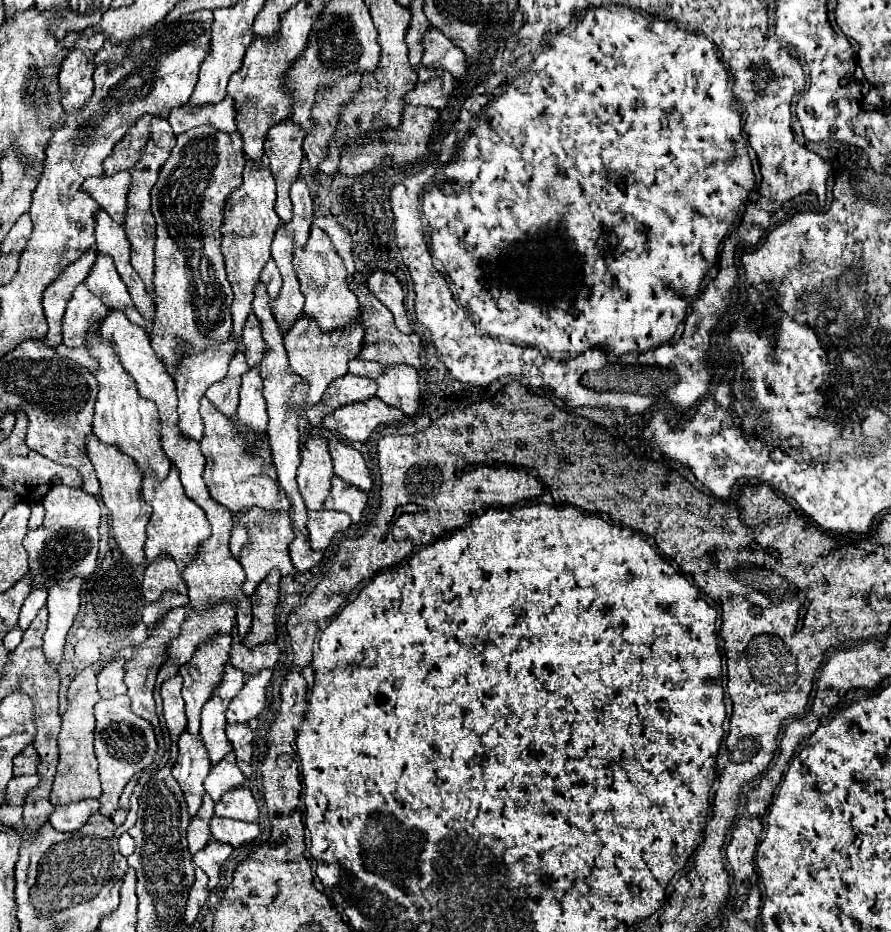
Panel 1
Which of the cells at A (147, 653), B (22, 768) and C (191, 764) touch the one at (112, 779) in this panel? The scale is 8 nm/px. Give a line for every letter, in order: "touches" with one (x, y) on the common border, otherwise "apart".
A: touches (138, 714)
B: apart
C: apart

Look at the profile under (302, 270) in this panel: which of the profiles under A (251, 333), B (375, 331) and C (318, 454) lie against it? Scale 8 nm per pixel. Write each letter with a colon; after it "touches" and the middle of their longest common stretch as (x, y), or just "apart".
A: apart
B: touches (357, 300)
C: apart

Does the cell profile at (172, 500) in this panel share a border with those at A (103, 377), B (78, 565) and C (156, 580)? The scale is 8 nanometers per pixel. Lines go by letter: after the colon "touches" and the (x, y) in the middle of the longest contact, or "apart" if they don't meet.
A: touches (156, 474)
B: apart
C: touches (166, 555)

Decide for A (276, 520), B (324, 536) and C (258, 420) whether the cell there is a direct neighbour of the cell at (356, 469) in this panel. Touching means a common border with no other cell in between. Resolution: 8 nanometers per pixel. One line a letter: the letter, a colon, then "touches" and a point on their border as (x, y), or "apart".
A: apart
B: apart
C: apart

